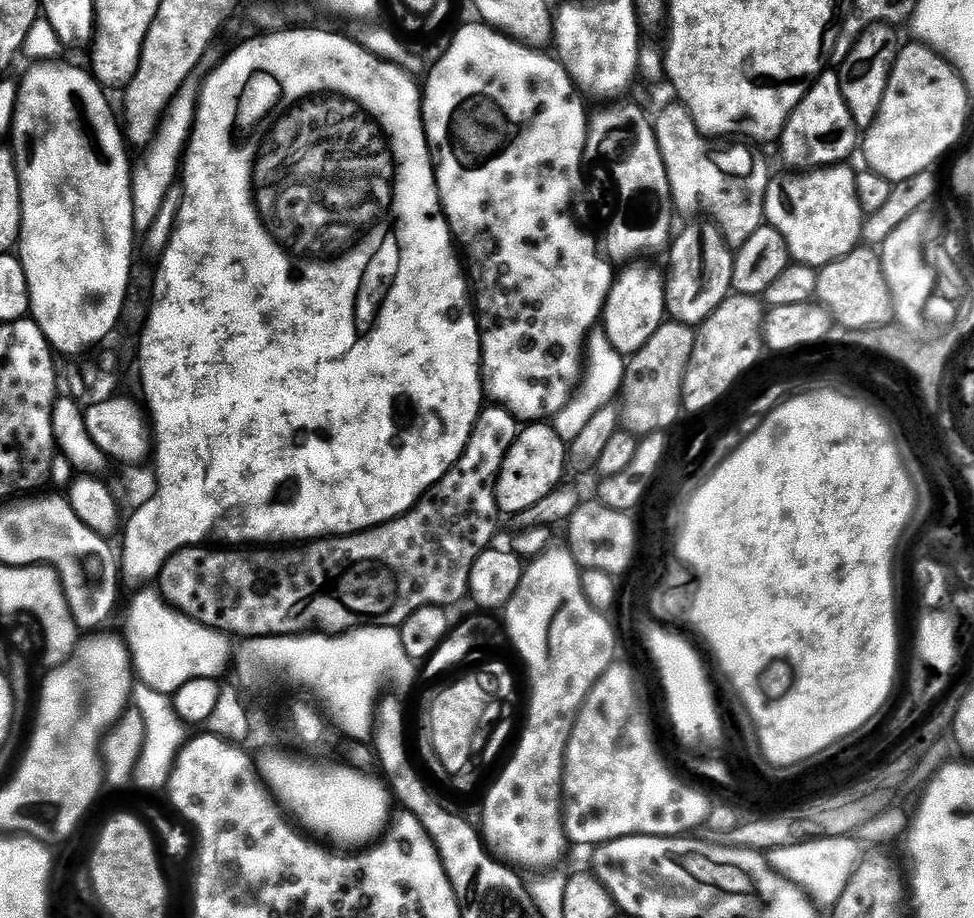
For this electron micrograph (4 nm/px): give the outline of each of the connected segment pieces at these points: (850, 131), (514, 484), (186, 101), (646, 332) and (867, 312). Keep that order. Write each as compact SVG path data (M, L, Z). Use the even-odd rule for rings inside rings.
M824 70L816 77L802 102L798 102L798 106L790 114L784 133L779 138L778 147L781 158L792 170L830 168L834 164L845 163L849 159L847 156L855 148L857 151L858 129L842 94L839 71Z
M532 422L521 427L520 435L510 446L502 462L502 470L496 479L496 504L501 513L513 514L530 509L536 502L546 498L561 487L569 449L562 438L558 438L555 427L548 422Z
M189 82L180 87L176 97L169 104L155 139L149 144L144 153L144 165L137 167L132 174L132 201L134 202L134 222L137 233L144 234L155 222L156 215L162 209L166 192L178 180L178 169L182 164L182 157L186 151L192 125L196 122L196 106L198 103L198 88Z
M652 266L625 267L617 275L604 304L602 327L614 350L621 352L625 358L631 358L635 352L642 350L642 346L646 346L646 342L654 338L654 334L666 320L664 307L667 306L669 297L666 295L666 284L664 288L664 276L658 269L648 267Z
M861 246L830 262L825 268L819 269L818 286L816 287L816 300L824 305L824 309L832 315L833 321L847 328L853 327L852 312L861 316L863 323L868 326L888 326L893 323L894 309L892 306L892 291L884 277L884 267L880 261L879 251L872 246Z

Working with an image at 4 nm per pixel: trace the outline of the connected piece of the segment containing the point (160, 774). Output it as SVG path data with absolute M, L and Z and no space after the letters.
M137 683L132 690L131 703L142 714L142 722L146 726L146 738L142 746L142 754L132 772L132 780L142 791L156 794L159 786L166 784L172 777L178 754L190 739L190 728L183 718L176 713L173 697L167 692L159 692L153 688L147 688L142 683Z

